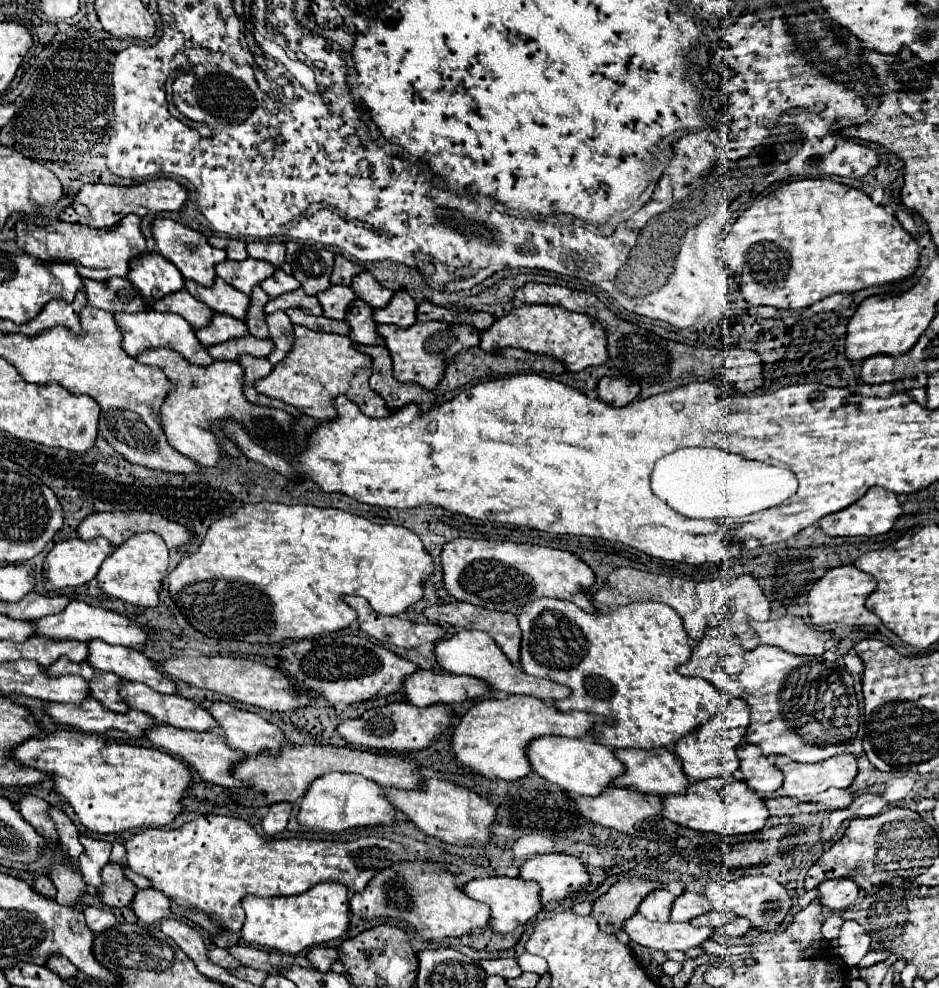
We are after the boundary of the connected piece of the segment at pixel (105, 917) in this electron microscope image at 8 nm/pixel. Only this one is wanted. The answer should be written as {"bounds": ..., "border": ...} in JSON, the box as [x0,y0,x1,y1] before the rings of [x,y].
{"bounds":[83,907,117,933],"border":[[[85,907],[83,909],[85,915],[85,923],[91,931],[101,933],[107,931],[109,927],[113,927],[117,923],[117,917],[109,911],[109,909],[97,909],[97,907]]]}

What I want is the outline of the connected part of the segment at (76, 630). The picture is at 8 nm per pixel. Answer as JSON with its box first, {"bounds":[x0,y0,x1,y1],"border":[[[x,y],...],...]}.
{"bounds":[35,601,149,647],"border":[[[71,601],[65,607],[65,611],[57,613],[57,615],[43,617],[43,619],[35,621],[35,625],[37,625],[37,635],[45,635],[51,639],[77,639],[77,641],[85,641],[85,643],[89,643],[93,639],[101,639],[105,643],[123,645],[123,647],[135,647],[135,645],[141,647],[149,641],[149,635],[141,627],[133,625],[127,617],[123,617],[115,611],[87,605],[83,601]]]}

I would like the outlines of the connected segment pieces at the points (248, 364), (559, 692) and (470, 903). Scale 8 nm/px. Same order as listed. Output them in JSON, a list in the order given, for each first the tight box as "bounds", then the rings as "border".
[{"bounds":[237,355,293,415],"border":[[[241,355],[241,359],[237,359],[239,365],[245,369],[245,383],[243,383],[243,393],[247,397],[247,401],[255,403],[255,405],[265,405],[265,407],[275,407],[275,409],[283,409],[291,415],[293,407],[281,401],[275,401],[271,397],[265,397],[261,393],[255,391],[255,381],[263,379],[265,375],[271,373],[273,365],[269,363],[269,359],[259,359],[259,357],[251,357],[251,355]]]},{"bounds":[435,629,571,701],"border":[[[461,629],[457,631],[451,639],[443,639],[437,643],[435,647],[435,657],[441,665],[443,671],[455,673],[455,675],[471,675],[477,677],[485,683],[489,683],[493,689],[503,691],[507,695],[531,695],[543,701],[557,701],[557,699],[565,699],[571,695],[571,689],[547,679],[539,679],[539,677],[531,677],[525,671],[521,671],[519,665],[513,665],[503,651],[497,647],[497,643],[483,631],[467,631]]]},{"bounds":[351,859,489,941],"border":[[[433,859],[419,861],[419,873],[411,865],[405,865],[405,869],[401,865],[387,867],[367,883],[365,891],[355,893],[351,897],[351,913],[363,919],[383,917],[387,915],[387,907],[389,907],[389,917],[407,921],[427,941],[471,935],[477,929],[485,929],[489,923],[489,907],[485,907],[485,903],[467,897],[463,885],[455,883],[455,873],[443,861],[433,861]]]}]

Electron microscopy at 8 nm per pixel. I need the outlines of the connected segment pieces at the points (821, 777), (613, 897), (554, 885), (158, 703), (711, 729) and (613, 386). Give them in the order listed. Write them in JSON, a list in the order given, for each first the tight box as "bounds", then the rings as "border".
[{"bounds":[777,753,857,801],"border":[[[841,753],[813,765],[777,761],[777,767],[785,775],[781,793],[797,801],[807,801],[809,797],[827,791],[829,787],[847,789],[857,777],[857,759],[851,753]]]},{"bounds":[591,879,663,933],"border":[[[641,879],[619,881],[593,903],[591,915],[601,925],[601,931],[617,933],[623,927],[623,921],[637,913],[637,907],[647,897],[647,893],[659,887],[663,887],[663,883]]]},{"bounds":[521,853,589,901],"border":[[[565,853],[535,855],[527,859],[521,867],[521,879],[533,879],[541,885],[541,901],[561,901],[573,891],[589,883],[589,873],[585,865]]]},{"bounds":[121,681,219,733],"border":[[[125,681],[121,685],[121,697],[131,709],[149,713],[151,717],[155,717],[157,723],[163,725],[173,725],[177,729],[187,729],[197,733],[219,727],[219,723],[199,703],[189,701],[181,695],[165,695],[153,691],[143,683]]]},{"bounds":[675,697,749,781],"border":[[[731,697],[729,705],[717,711],[705,725],[689,733],[675,745],[675,753],[683,763],[683,771],[691,781],[703,781],[711,777],[731,777],[739,769],[737,747],[749,727],[749,705],[743,699]]]},{"bounds":[597,377,641,407],"border":[[[603,377],[597,385],[597,393],[599,397],[613,405],[613,407],[623,407],[623,405],[629,405],[631,401],[637,399],[641,387],[625,377],[617,377],[617,379],[611,379],[611,377]]]}]

